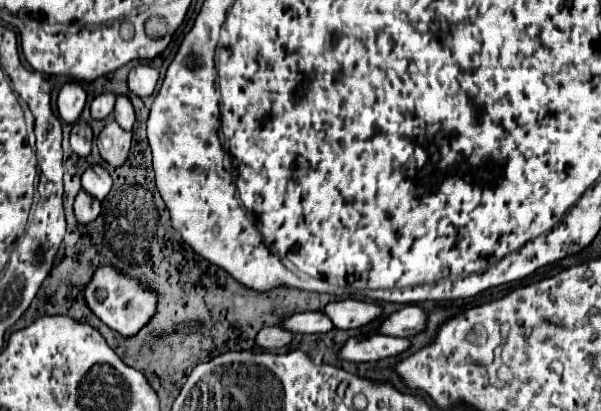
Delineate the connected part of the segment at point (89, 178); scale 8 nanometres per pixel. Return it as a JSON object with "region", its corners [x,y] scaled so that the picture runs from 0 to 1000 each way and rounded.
{"region":[[[151,401],[141,411],[138,431],[135,431],[135,445],[138,445],[138,460],[145,470],[151,470],[155,479],[161,479],[165,489],[175,484],[175,474],[181,470],[188,440],[185,440],[185,426],[178,411],[171,411],[168,401]]]}

